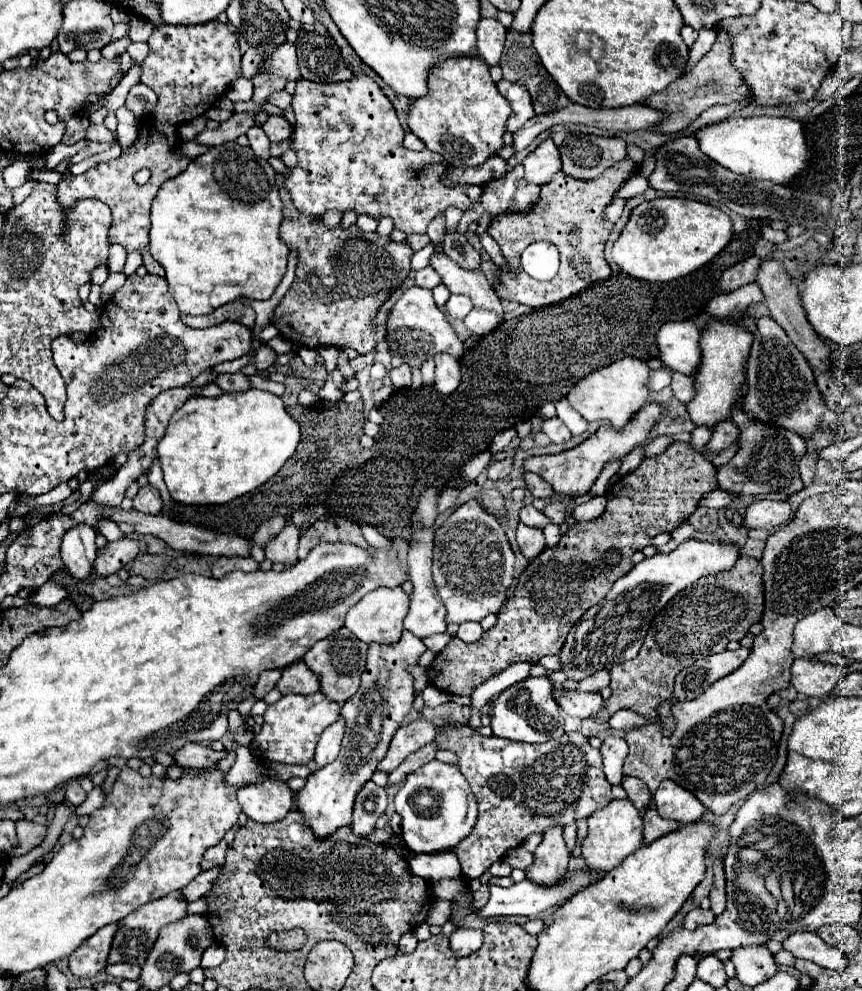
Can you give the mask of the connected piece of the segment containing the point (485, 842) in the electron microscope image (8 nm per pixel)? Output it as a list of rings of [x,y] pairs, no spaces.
[[[460,725],[436,735],[436,741],[440,749],[458,753],[460,771],[478,801],[476,825],[456,847],[464,877],[468,879],[486,873],[494,861],[502,859],[508,849],[522,845],[528,835],[542,835],[552,825],[566,827],[568,823],[588,819],[594,811],[604,809],[612,801],[612,785],[602,773],[600,751],[578,731],[532,745],[494,735],[482,737],[468,725]]]

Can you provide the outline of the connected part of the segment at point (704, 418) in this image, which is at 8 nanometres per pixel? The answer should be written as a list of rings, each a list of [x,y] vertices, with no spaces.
[[[730,319],[724,321],[712,321],[700,339],[702,349],[702,363],[694,375],[696,381],[696,397],[688,403],[690,419],[696,425],[708,425],[714,427],[716,423],[730,417],[732,403],[740,397],[740,389],[744,383],[744,367],[752,345],[752,333],[746,329],[736,327]]]

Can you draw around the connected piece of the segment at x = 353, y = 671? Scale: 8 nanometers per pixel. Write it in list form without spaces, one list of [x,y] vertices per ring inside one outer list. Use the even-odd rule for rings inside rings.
[[[340,627],[338,633],[332,633],[332,637],[318,641],[312,649],[308,649],[308,653],[302,657],[302,661],[308,665],[308,669],[312,673],[318,675],[320,691],[330,701],[344,703],[358,691],[360,675],[362,675],[364,663],[366,663],[366,651],[368,651],[368,645],[364,641],[352,637],[352,633],[348,633],[346,627]]]

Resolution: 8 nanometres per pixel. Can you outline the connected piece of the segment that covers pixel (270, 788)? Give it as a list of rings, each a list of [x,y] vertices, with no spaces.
[[[268,777],[262,783],[240,787],[236,797],[250,819],[274,823],[290,811],[290,805],[294,805],[294,801],[290,803],[290,793],[292,791],[284,781]]]

